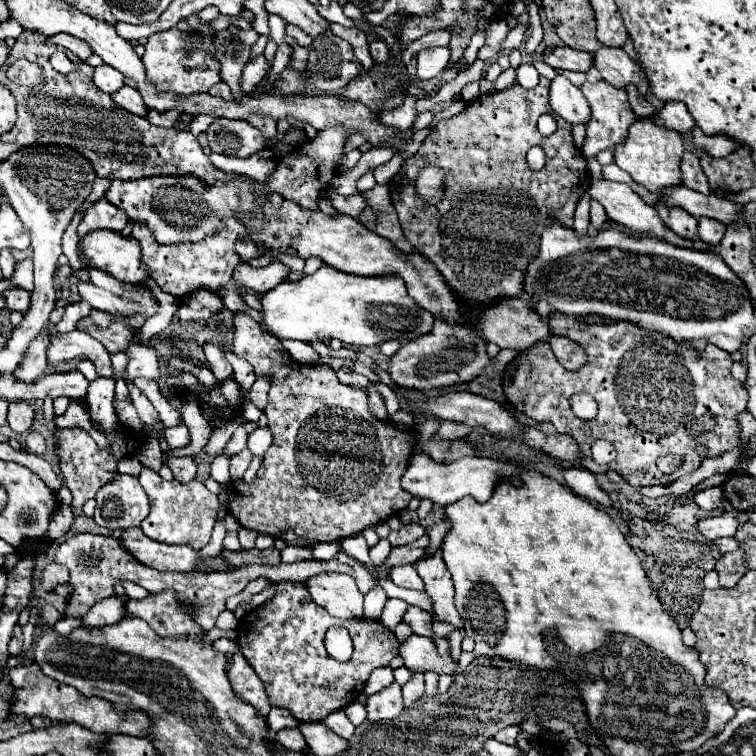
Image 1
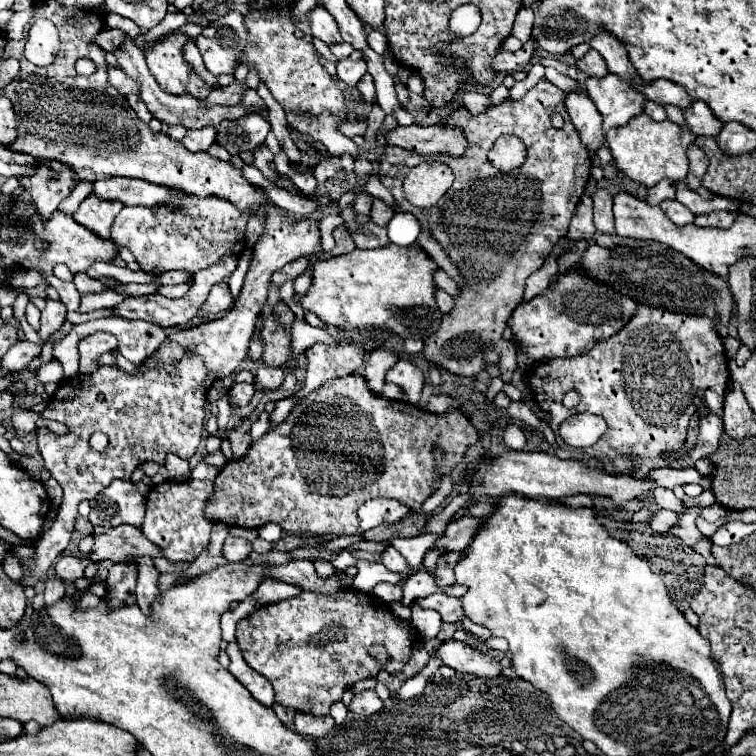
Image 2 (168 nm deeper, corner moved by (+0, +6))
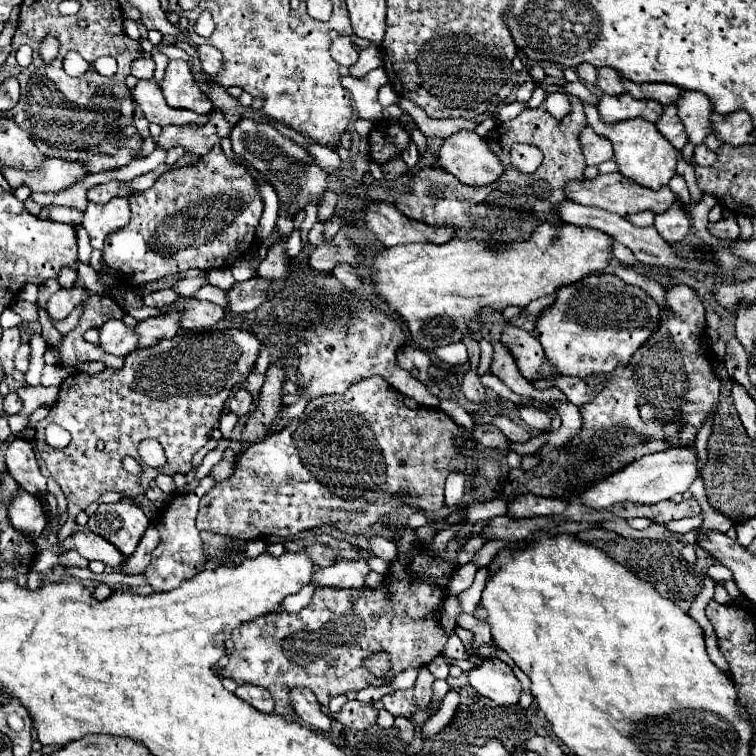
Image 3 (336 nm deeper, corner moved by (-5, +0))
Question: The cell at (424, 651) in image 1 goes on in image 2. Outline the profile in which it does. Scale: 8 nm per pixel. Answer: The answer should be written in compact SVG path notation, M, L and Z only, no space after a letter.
M453 639L443 643L437 649L437 653L433 653L433 657L439 657L445 665L453 667L457 673L467 675L467 677L495 679L503 673L499 657L495 657L491 653L475 651L469 645L463 645L463 643L453 641Z

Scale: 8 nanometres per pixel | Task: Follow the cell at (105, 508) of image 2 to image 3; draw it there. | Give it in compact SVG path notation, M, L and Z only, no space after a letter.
M122 497L112 505L100 503L96 513L92 513L88 521L88 527L96 535L102 535L110 543L114 543L124 555L130 555L136 549L148 525L148 517L130 497Z

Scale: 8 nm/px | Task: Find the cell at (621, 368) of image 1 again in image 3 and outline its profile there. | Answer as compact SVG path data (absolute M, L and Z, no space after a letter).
M676 285L666 293L668 307L660 313L660 325L650 339L638 347L628 365L610 373L584 377L590 387L600 387L594 399L580 407L584 427L572 437L576 443L610 427L628 427L640 439L662 439L672 449L688 447L718 405L720 381L712 367L712 347L706 337L704 307L688 285Z

